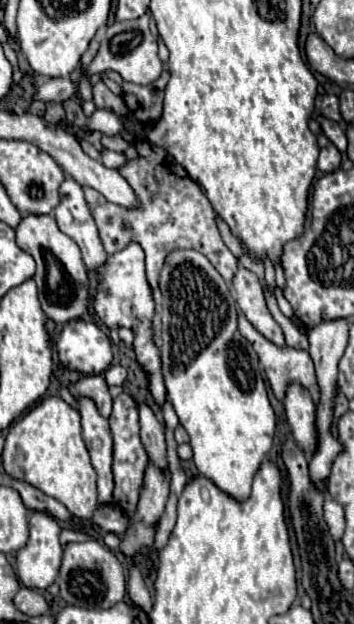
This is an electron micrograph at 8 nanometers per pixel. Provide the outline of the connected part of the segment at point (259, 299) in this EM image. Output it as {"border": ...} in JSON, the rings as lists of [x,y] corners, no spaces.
{"border":[[[239,269],[235,273],[235,279],[233,279],[233,291],[235,291],[237,305],[245,313],[247,321],[265,339],[269,339],[277,347],[285,347],[285,335],[283,335],[279,323],[273,319],[271,311],[267,309],[265,295],[263,295],[263,289],[259,285],[259,279],[251,271]]]}

